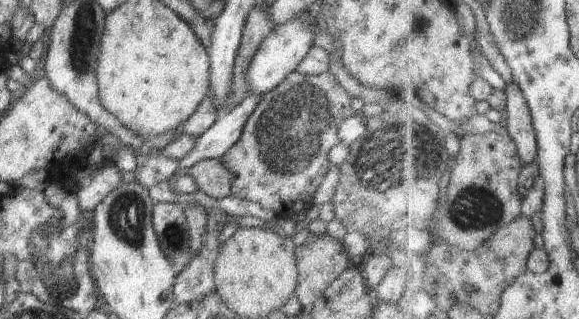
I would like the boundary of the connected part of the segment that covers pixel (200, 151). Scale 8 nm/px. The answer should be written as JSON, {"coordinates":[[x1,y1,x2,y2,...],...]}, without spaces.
{"coordinates":[[249,93,230,113,221,113,218,121,197,137,194,149,178,162,180,171,188,171,202,160,221,160,240,139,248,117,260,103,260,95]]}

